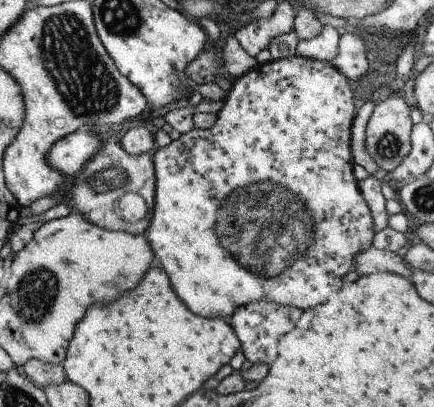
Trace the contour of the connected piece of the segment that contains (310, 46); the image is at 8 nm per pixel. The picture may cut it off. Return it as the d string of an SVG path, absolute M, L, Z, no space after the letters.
M324 25L322 33L311 40L300 39L296 54L305 58L320 61L332 61L339 54L337 29L331 25Z

